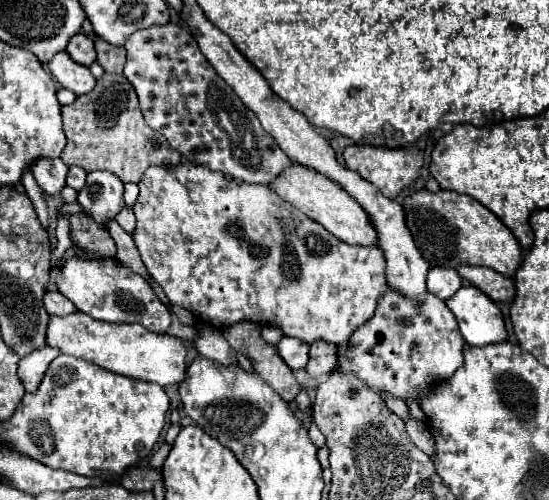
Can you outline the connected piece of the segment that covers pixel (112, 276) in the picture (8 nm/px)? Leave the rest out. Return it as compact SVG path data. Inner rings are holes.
M71 256L65 260L61 274L57 276L57 290L67 296L79 312L93 316L103 322L137 322L151 332L167 332L171 324L171 312L155 296L149 282L135 274L131 268L123 266L113 258L91 258L91 256Z

